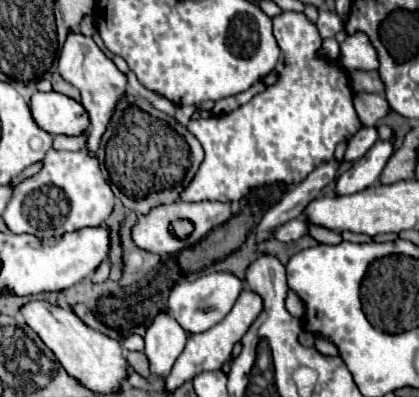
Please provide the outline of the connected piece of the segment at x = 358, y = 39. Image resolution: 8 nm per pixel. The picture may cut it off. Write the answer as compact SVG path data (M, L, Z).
M356 33L356 35L346 37L346 41L340 45L340 53L342 53L340 63L348 73L356 71L356 69L362 69L362 71L378 69L376 51L364 33Z

